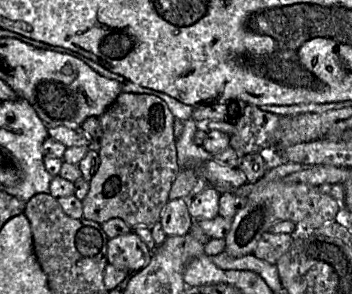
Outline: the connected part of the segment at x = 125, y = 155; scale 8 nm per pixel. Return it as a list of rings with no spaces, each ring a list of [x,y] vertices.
[[[121,92],[98,118],[102,127],[99,167],[82,200],[82,217],[99,224],[120,218],[132,229],[152,226],[160,221],[170,188],[181,170],[174,136],[175,117],[165,101],[155,95]]]

